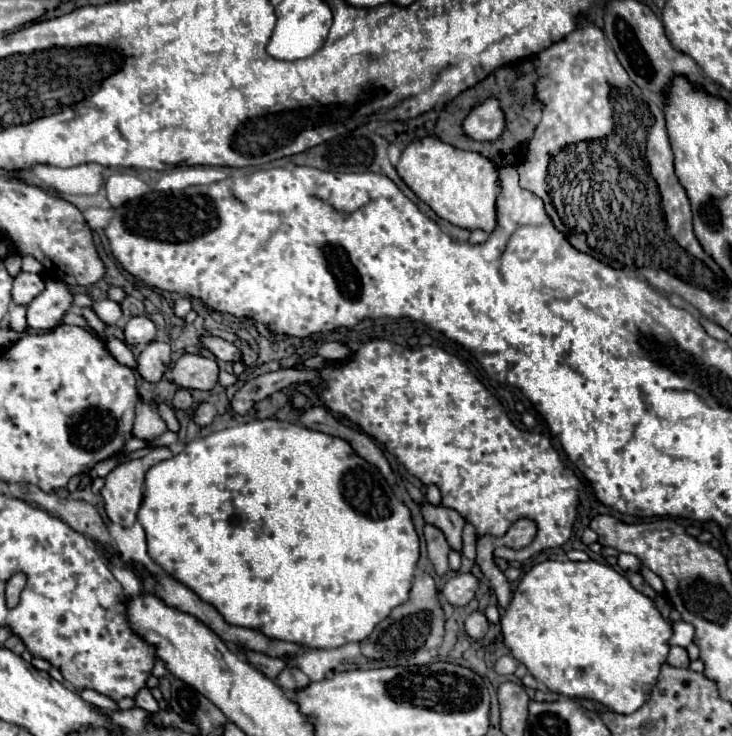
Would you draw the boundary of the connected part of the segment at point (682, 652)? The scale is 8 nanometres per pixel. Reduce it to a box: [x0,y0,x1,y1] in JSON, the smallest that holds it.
[666,647,690,667]

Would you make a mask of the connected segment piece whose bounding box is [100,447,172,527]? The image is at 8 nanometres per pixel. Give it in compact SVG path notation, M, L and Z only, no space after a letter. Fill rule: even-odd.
M154 447L146 457L120 463L108 477L100 491L106 507L106 515L112 523L122 527L132 527L136 523L136 513L142 503L142 487L146 471L170 459L172 451L168 447Z

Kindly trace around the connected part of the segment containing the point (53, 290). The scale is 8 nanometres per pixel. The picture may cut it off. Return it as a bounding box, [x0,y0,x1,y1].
[26,279,72,331]

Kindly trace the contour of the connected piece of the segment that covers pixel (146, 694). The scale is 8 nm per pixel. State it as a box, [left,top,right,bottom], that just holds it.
[136,689,160,713]

